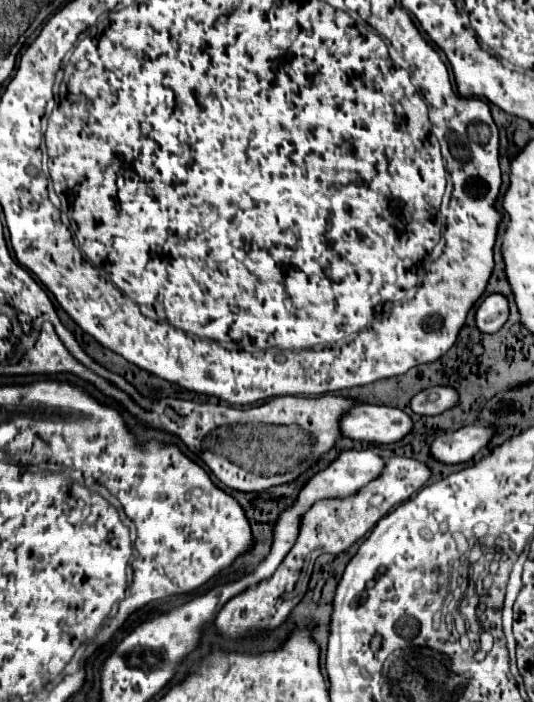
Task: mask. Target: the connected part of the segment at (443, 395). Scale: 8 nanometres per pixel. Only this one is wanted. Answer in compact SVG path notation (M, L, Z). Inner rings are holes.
M428 387L410 399L410 409L416 415L440 415L458 403L458 395L452 387Z

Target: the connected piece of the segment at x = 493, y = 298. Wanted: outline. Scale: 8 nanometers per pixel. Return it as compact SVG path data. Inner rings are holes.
M490 295L476 309L476 329L480 333L496 333L508 319L508 301L502 295Z

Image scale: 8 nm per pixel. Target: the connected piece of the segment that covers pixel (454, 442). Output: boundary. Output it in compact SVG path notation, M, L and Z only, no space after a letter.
M466 425L450 435L440 435L430 445L430 457L444 465L470 461L482 447L488 445L494 429L488 425Z

